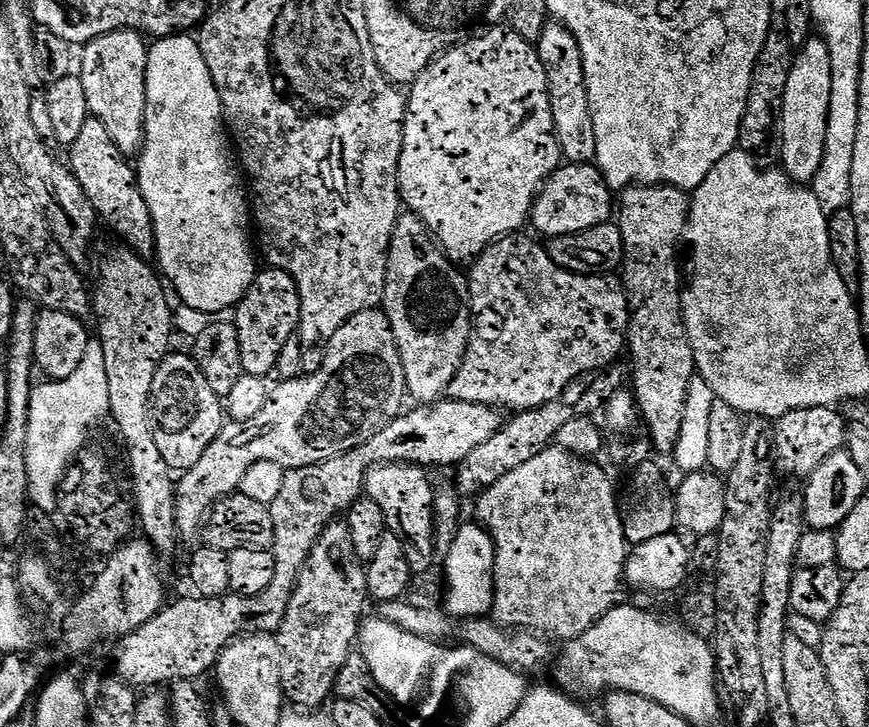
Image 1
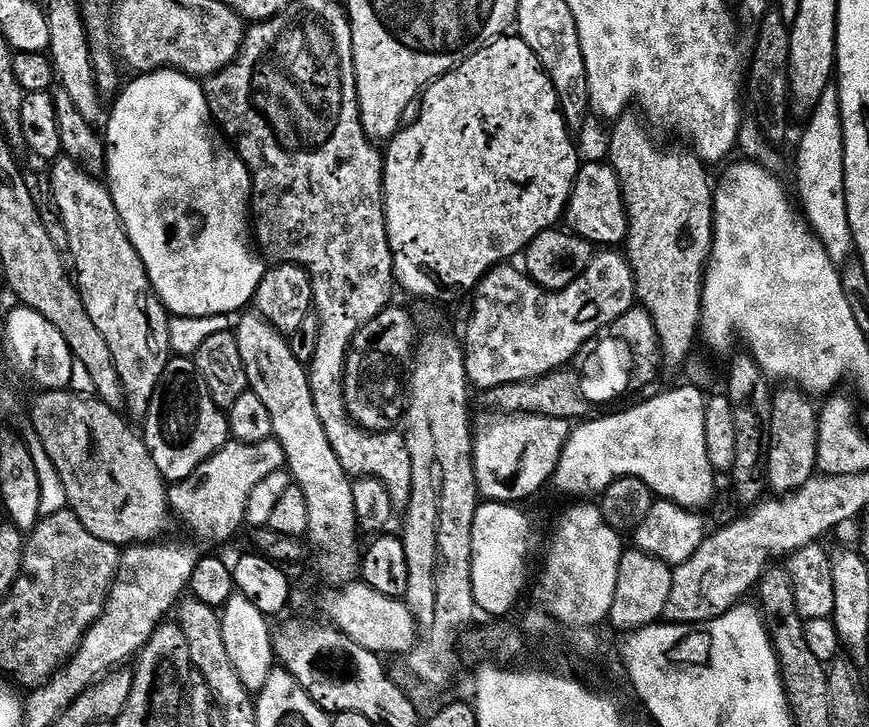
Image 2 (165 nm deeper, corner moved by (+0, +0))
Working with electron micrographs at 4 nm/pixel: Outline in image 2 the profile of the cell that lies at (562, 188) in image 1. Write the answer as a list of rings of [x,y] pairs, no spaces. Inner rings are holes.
[[[585,163],[581,167],[576,176],[576,185],[572,188],[572,195],[568,198],[566,224],[575,235],[593,246],[620,246],[627,241],[628,210],[624,207],[620,179],[611,164]]]

